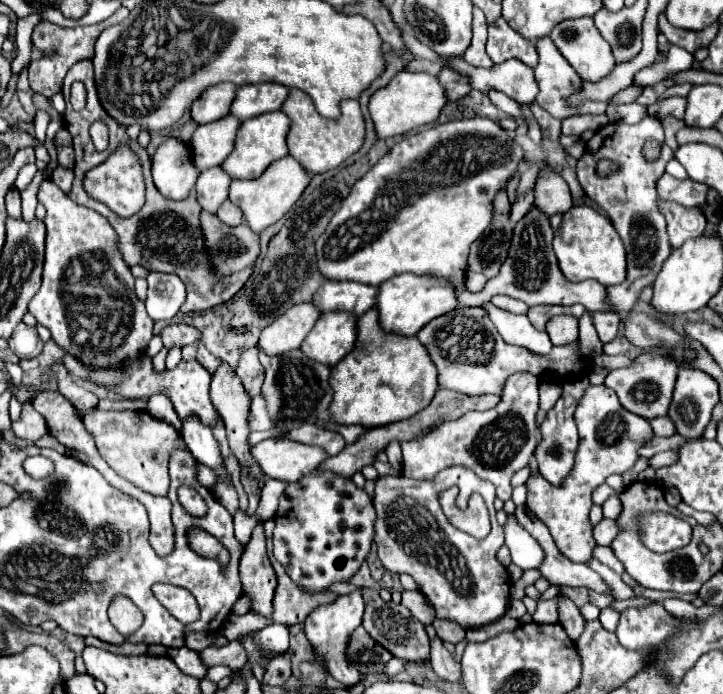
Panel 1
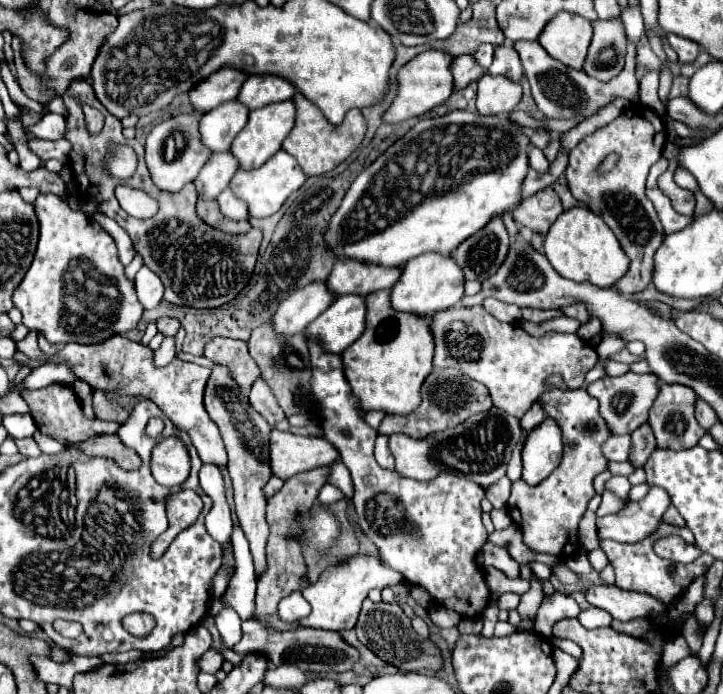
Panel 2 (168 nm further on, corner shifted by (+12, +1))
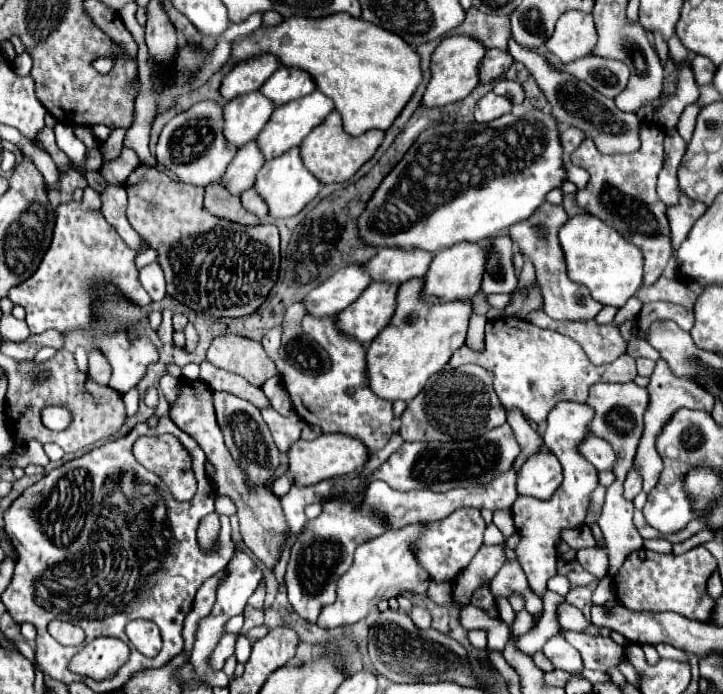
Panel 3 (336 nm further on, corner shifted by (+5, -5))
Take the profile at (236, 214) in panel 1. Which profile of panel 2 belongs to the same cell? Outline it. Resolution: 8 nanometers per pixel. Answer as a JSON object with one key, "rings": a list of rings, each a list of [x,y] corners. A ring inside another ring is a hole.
{"rings":[[[224,189],[216,197],[216,201],[218,201],[218,207],[224,217],[228,217],[228,219],[246,219],[248,217],[248,207],[230,189]]]}

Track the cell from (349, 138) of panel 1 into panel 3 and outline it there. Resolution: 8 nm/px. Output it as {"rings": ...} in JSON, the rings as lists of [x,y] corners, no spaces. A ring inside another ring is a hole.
{"rings":[[[333,111],[315,131],[311,131],[301,143],[301,159],[321,183],[341,183],[351,179],[379,149],[385,133],[379,129],[371,129],[359,137],[351,137],[343,131],[343,121],[337,111]]]}

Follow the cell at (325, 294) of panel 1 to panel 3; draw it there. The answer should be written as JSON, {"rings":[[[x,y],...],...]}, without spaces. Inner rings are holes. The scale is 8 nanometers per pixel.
{"rings":[[[379,249],[363,269],[373,277],[373,281],[405,283],[409,279],[421,279],[423,273],[427,273],[431,259],[433,255],[419,253],[419,249],[411,249],[411,253],[403,253],[403,249]]]}

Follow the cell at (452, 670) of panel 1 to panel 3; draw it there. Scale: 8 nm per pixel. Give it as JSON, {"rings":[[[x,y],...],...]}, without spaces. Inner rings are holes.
{"rings":[[[413,605],[409,611],[403,611],[403,613],[407,613],[419,629],[427,629],[431,625],[431,613],[421,605]]]}

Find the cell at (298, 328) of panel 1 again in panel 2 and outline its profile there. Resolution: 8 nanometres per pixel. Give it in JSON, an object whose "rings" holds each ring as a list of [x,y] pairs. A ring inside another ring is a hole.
{"rings":[[[310,283],[294,291],[272,317],[272,327],[280,335],[298,335],[334,301],[324,283]]]}

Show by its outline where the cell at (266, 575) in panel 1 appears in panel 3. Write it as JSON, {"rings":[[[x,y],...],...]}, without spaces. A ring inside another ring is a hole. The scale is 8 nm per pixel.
{"rings":[[[225,391],[213,393],[213,403],[215,403],[215,413],[217,413],[217,423],[225,435],[225,445],[227,445],[229,453],[239,463],[239,467],[247,473],[247,479],[251,485],[265,485],[265,481],[279,467],[281,455],[273,443],[269,427],[263,421],[259,409],[255,405],[251,405],[249,401],[243,401]]]}

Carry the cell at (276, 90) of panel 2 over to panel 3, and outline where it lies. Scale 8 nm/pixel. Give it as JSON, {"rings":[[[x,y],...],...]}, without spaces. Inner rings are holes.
{"rings":[[[279,67],[259,91],[265,97],[269,97],[275,105],[285,105],[289,101],[295,101],[313,93],[315,81],[311,81],[311,75],[303,73],[303,69]]]}

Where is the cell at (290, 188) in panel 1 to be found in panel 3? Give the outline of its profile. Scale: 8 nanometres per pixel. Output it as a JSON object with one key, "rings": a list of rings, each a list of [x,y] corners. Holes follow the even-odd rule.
{"rings":[[[295,147],[295,149],[289,149],[283,155],[267,161],[261,167],[261,171],[257,173],[255,189],[259,191],[259,195],[269,205],[269,215],[273,215],[273,217],[291,217],[291,215],[297,215],[309,201],[313,201],[317,197],[317,193],[321,189],[321,183],[313,173],[307,171],[307,167],[301,161],[299,147]]]}

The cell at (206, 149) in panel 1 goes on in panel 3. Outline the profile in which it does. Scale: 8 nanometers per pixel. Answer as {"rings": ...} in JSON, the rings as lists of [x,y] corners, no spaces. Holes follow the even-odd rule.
{"rings":[[[253,91],[239,95],[225,103],[225,137],[229,143],[241,147],[249,141],[253,141],[263,125],[271,119],[271,113],[275,111],[275,103],[263,97],[263,93]]]}

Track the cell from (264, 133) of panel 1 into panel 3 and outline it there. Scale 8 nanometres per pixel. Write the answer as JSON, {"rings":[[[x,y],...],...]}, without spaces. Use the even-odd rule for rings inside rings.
{"rings":[[[313,91],[309,97],[303,97],[303,99],[297,99],[297,101],[291,101],[291,103],[285,103],[285,105],[277,107],[273,117],[269,119],[269,123],[263,127],[263,131],[257,137],[257,143],[259,143],[265,159],[269,161],[269,159],[279,157],[281,153],[289,151],[291,147],[301,145],[301,141],[311,133],[311,129],[321,125],[333,109],[335,109],[333,101],[319,91]]]}

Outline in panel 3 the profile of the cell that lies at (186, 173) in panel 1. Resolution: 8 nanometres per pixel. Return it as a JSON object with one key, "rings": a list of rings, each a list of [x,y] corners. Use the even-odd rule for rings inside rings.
{"rings":[[[201,101],[187,111],[177,113],[161,131],[157,143],[157,163],[179,175],[189,185],[209,185],[219,181],[233,161],[237,147],[223,137],[223,107],[217,101]]]}

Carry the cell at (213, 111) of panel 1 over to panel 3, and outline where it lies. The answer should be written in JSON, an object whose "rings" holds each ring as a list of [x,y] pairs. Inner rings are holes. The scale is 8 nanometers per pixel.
{"rings":[[[267,53],[267,57],[255,57],[255,61],[239,61],[223,79],[221,83],[221,95],[231,101],[237,95],[257,91],[275,71],[279,65],[275,65],[275,57]]]}

